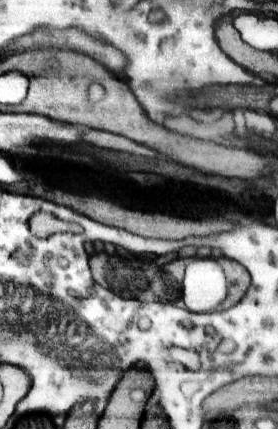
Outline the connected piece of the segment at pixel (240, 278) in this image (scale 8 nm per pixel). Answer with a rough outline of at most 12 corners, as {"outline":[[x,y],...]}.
{"outline":[[219,258],[225,270],[227,298],[219,310],[237,304],[251,284],[249,272],[241,264]]}

